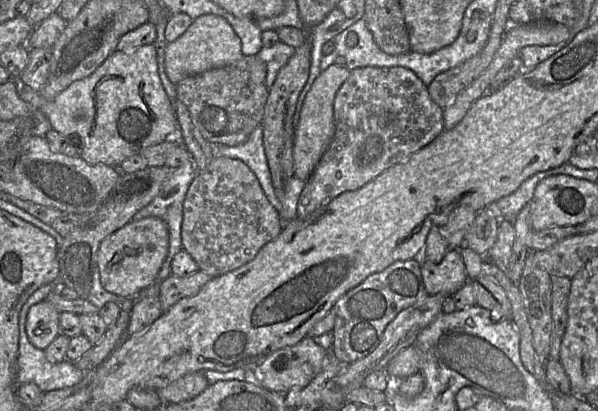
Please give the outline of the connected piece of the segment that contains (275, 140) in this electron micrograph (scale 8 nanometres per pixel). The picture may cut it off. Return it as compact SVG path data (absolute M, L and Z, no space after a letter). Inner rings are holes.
M306 34L306 41L295 49L288 62L279 70L275 82L269 89L264 107L264 116L261 121L264 152L275 189L284 189L283 173L281 168L281 153L288 137L293 137L292 118L296 109L296 102L305 86L311 66L311 45Z

